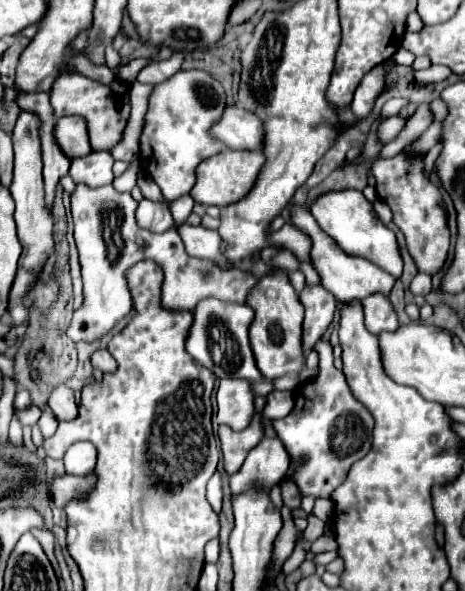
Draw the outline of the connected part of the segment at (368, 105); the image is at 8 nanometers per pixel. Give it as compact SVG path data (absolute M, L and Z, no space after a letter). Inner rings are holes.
M376 66L374 70L370 70L370 74L366 74L366 78L358 86L352 100L352 110L358 120L372 110L382 86L384 86L384 72L382 72L382 66Z

